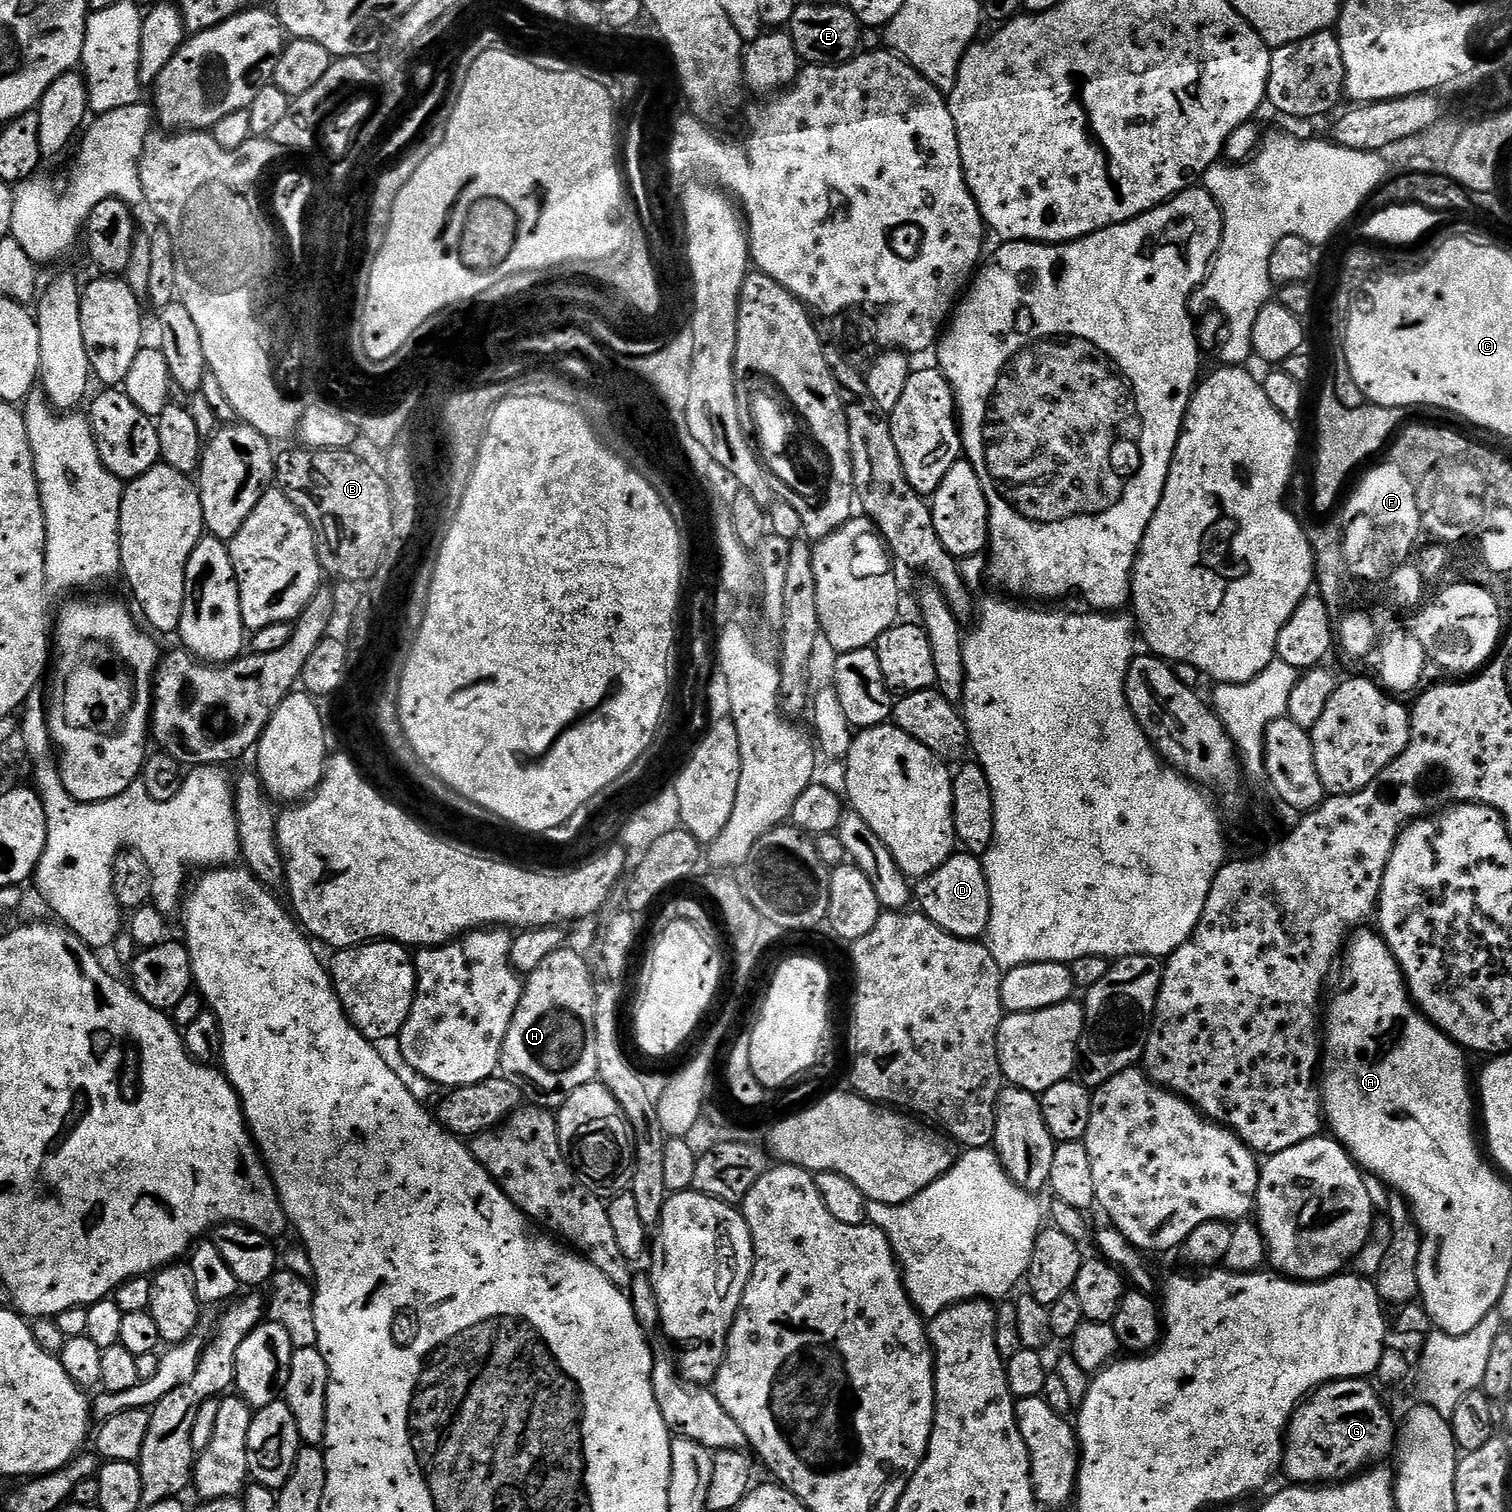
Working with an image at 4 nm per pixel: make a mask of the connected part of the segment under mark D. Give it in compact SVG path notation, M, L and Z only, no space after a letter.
M967 850L953 852L938 870L915 881L914 900L919 911L928 916L930 922L942 926L942 930L963 940L980 940L990 922L990 886L986 882L983 859Z

